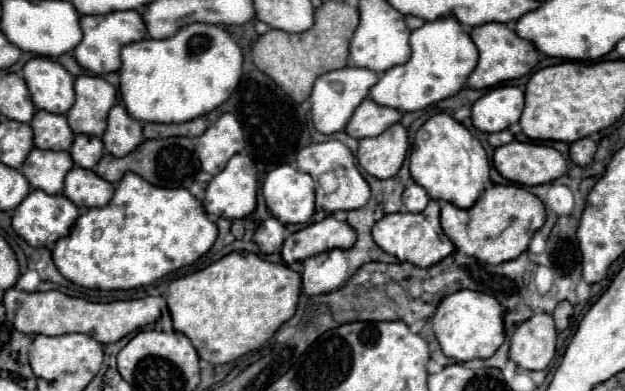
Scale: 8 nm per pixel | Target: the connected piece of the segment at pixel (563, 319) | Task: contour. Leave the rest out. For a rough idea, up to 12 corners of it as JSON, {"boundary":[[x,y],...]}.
{"boundary":[[569,301],[555,307],[553,319],[559,331],[569,325],[573,307]]}

